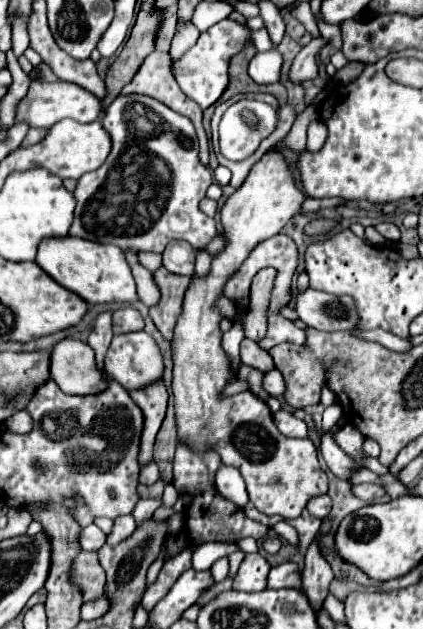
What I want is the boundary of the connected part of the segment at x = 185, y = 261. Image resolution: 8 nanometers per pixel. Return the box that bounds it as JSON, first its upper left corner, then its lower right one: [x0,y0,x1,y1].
[164,243,196,275]

